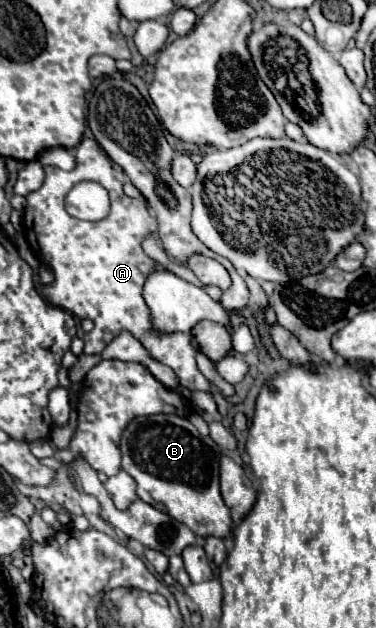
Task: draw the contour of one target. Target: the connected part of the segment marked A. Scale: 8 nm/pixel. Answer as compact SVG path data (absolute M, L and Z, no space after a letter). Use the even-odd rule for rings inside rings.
M82 139L80 141L80 145L76 147L76 163L78 165L72 171L62 171L58 167L44 167L44 183L40 185L40 189L26 195L26 209L24 209L24 217L22 217L24 235L30 243L32 253L44 265L48 265L48 269L56 277L56 281L52 285L42 287L42 295L54 307L60 307L60 309L64 309L64 311L68 311L68 313L72 313L80 319L92 319L94 321L94 329L84 335L84 353L86 355L90 355L90 353L100 355L102 349L114 337L118 337L122 331L128 331L128 333L134 335L134 339L138 339L144 345L144 349L152 355L152 359L160 361L162 365L168 365L178 375L182 387L186 387L186 389L210 389L210 381L196 367L196 351L198 349L192 345L190 333L158 333L152 327L152 313L150 313L150 309L148 309L148 305L142 297L142 287L144 287L144 281L148 279L150 273L166 269L166 267L160 265L158 261L150 259L142 249L142 241L150 233L156 233L156 229L158 229L156 219L148 211L148 205L144 203L144 199L130 199L130 197L124 195L122 181L114 177L110 157L104 153L104 149L100 149L100 145L94 139ZM80 181L100 183L110 193L112 211L102 221L96 221L96 223L94 221L80 221L80 219L66 213L64 197Z

